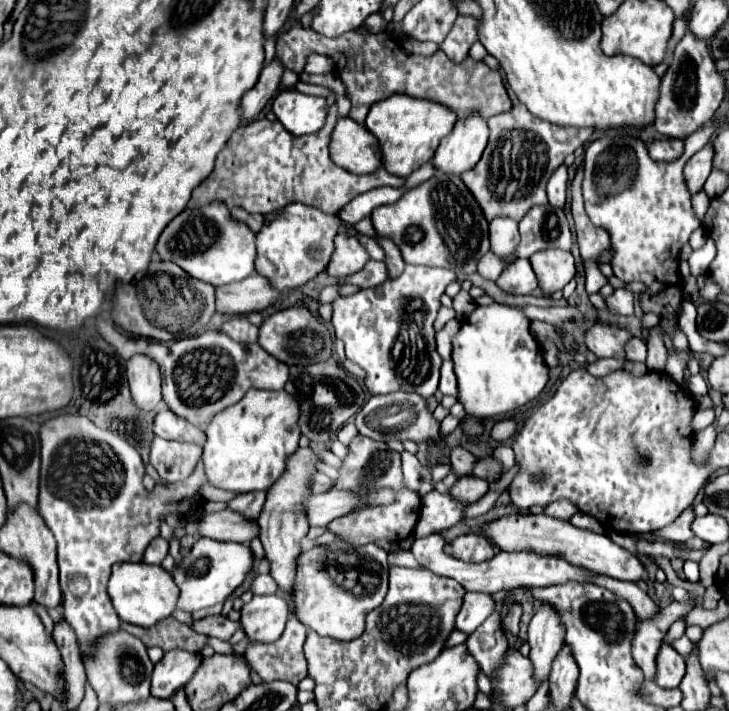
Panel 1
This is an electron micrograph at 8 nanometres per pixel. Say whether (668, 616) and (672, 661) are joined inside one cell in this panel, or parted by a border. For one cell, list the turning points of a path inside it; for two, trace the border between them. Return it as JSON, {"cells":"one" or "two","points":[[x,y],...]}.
{"cells":"two","points":[[654,681],[655,673],[657,673],[658,650],[661,649],[661,645],[664,643]]}

